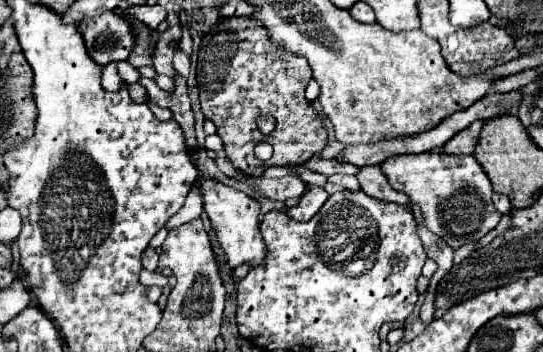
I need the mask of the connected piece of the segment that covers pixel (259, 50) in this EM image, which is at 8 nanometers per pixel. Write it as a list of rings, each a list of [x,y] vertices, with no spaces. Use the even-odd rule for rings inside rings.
[[[219,17],[217,25],[213,25],[205,33],[199,47],[199,61],[197,61],[201,111],[205,119],[215,123],[217,135],[221,137],[225,147],[225,155],[237,171],[241,171],[243,175],[255,175],[255,177],[263,175],[269,163],[257,159],[255,155],[255,145],[261,141],[273,145],[273,157],[271,157],[273,167],[303,165],[327,145],[327,129],[323,127],[323,121],[319,119],[319,113],[315,111],[315,107],[305,99],[305,87],[311,81],[311,77],[313,77],[313,71],[307,59],[295,53],[287,53],[279,43],[273,43],[269,39],[269,33],[263,29],[261,21],[255,21],[251,17]],[[261,113],[269,113],[271,117],[277,119],[277,127],[271,135],[263,135],[257,129],[257,117]]]

